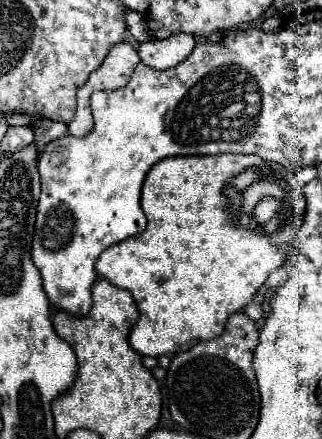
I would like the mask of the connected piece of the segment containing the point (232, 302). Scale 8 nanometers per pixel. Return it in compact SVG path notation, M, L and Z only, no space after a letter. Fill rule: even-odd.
M225 153L205 157L168 157L153 165L147 173L141 191L141 207L147 215L147 229L141 235L107 247L99 255L95 269L115 287L127 289L139 307L141 315L129 333L129 345L139 355L159 357L185 351L199 341L223 333L229 315L241 311L265 283L269 273L283 265L285 249L279 251L275 245L289 245L289 241L297 237L297 225L301 225L301 215L305 213L305 195L299 181L285 181L283 177L273 175L271 165L257 155ZM251 169L261 179L241 187L237 177ZM265 217L277 217L277 221L281 221L277 237L267 237L267 233L257 233L251 227L251 221L265 223Z

